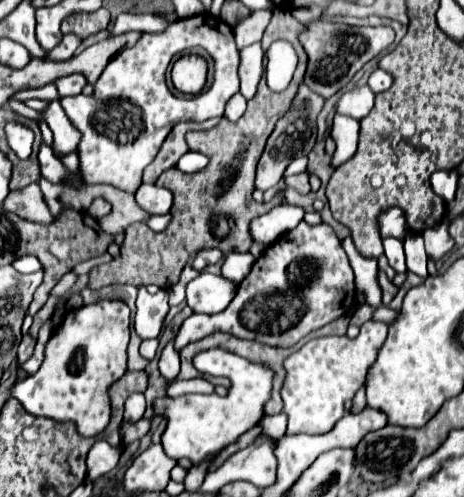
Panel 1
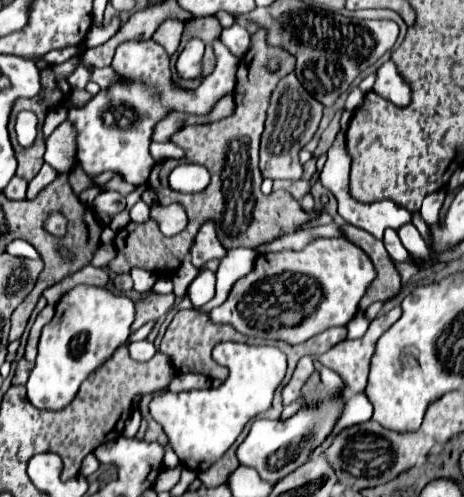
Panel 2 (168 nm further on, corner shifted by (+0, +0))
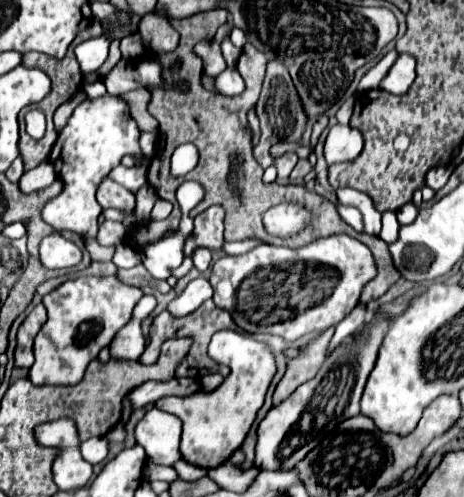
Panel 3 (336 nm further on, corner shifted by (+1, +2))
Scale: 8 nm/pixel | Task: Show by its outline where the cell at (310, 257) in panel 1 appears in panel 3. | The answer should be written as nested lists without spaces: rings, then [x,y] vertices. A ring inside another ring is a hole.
[[[337,234],[311,242],[299,250],[261,244],[241,256],[223,256],[213,264],[209,282],[215,288],[213,302],[227,310],[239,328],[249,334],[267,332],[281,336],[285,342],[293,342],[309,332],[323,332],[329,326],[337,326],[349,310],[357,306],[365,282],[369,282],[375,272],[369,248],[347,234]]]

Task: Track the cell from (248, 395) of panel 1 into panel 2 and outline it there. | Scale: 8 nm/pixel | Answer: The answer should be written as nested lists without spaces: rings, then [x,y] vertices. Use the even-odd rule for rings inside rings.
[[[236,342],[216,344],[212,358],[230,360],[230,376],[220,388],[188,390],[188,392],[160,392],[150,402],[152,418],[164,428],[168,446],[176,452],[180,462],[194,470],[206,470],[234,444],[244,424],[266,412],[272,404],[274,390],[286,374],[286,356],[276,346],[248,346]]]

